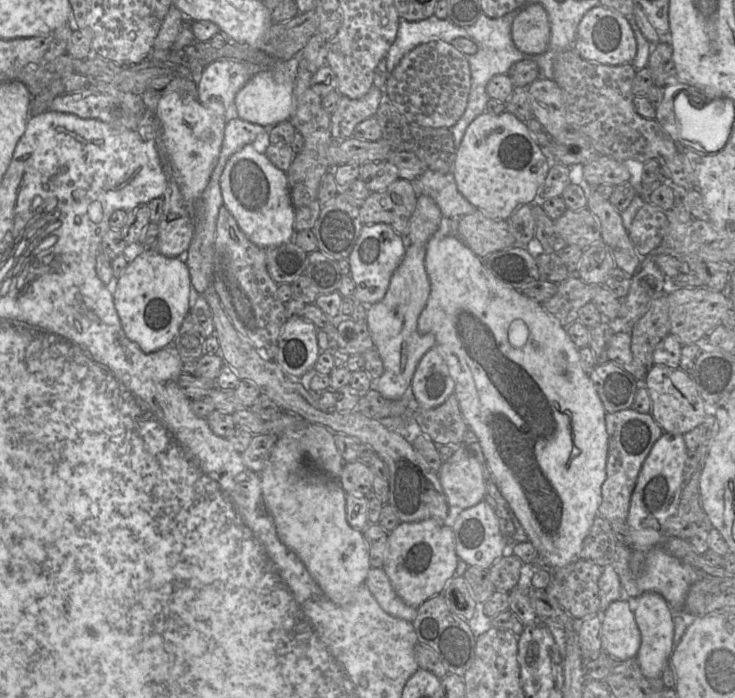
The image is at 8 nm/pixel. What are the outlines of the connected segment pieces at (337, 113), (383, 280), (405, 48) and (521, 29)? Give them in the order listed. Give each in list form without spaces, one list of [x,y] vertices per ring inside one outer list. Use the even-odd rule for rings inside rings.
[[[373,85],[360,99],[341,96],[336,110],[331,114],[331,134],[335,140],[349,139],[355,127],[366,119],[375,117],[384,98],[382,90]]]
[[[376,223],[363,226],[354,249],[348,257],[350,276],[355,283],[356,302],[371,306],[385,297],[391,278],[401,264],[407,247],[406,240],[388,224]]]
[[[432,15],[419,21],[401,19],[396,39],[385,57],[387,70],[390,74],[400,60],[420,44],[434,40],[451,43],[458,37],[469,38],[466,28],[454,24],[448,18],[439,19]]]
[[[526,4],[519,10],[512,24],[515,46],[528,55],[544,53],[550,41],[550,22],[541,4]]]

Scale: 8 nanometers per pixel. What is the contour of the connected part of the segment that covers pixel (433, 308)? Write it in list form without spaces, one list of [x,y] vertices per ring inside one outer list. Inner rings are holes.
[[[451,234],[444,238],[436,238],[433,235],[426,243],[425,268],[430,281],[430,295],[418,318],[417,330],[420,334],[431,333],[435,336],[434,347],[438,349],[447,363],[455,383],[454,394],[459,401],[462,415],[470,430],[478,437],[492,479],[520,521],[528,540],[544,563],[544,567],[552,571],[574,563],[579,559],[583,542],[598,516],[608,457],[608,434],[605,425],[607,412],[593,382],[582,368],[579,349],[568,336],[566,329],[547,312],[542,304],[499,280],[484,266],[482,259],[460,238]]]

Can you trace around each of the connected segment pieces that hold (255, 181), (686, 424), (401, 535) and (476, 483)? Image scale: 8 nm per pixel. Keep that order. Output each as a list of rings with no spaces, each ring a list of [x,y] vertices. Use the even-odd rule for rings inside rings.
[[[252,144],[246,145],[228,159],[220,177],[220,189],[224,206],[252,243],[267,249],[293,240],[295,212],[287,175]]]
[[[653,365],[645,375],[643,386],[651,398],[651,415],[664,432],[684,435],[700,426],[711,410],[690,374],[680,368]]]
[[[434,519],[417,522],[400,523],[389,532],[387,557],[382,567],[397,595],[409,606],[418,608],[427,599],[440,594],[450,579],[455,576],[459,557],[456,553],[456,542],[452,527]]]
[[[464,445],[443,464],[438,476],[449,506],[467,509],[486,497],[483,468]]]

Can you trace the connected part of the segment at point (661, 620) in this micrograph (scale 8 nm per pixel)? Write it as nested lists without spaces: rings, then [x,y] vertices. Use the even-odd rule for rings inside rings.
[[[645,592],[632,601],[636,624],[641,634],[641,645],[636,655],[642,674],[647,678],[662,678],[664,667],[673,653],[675,612],[662,595]]]

